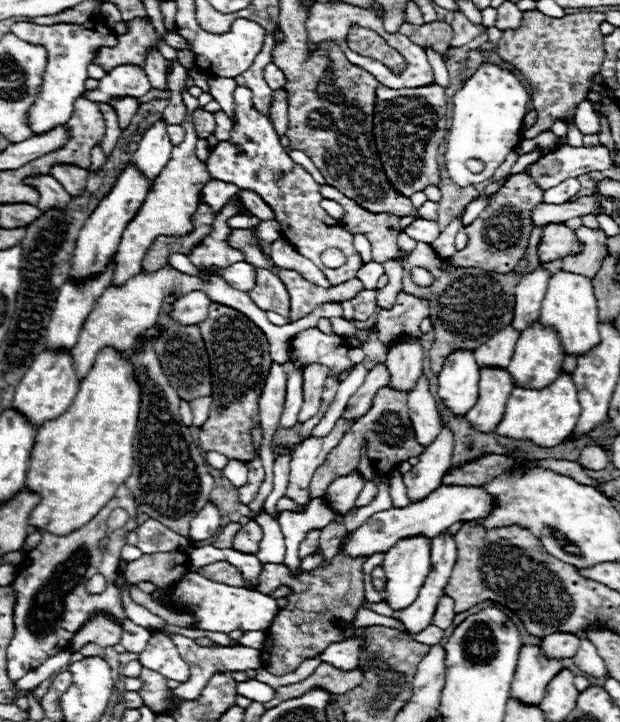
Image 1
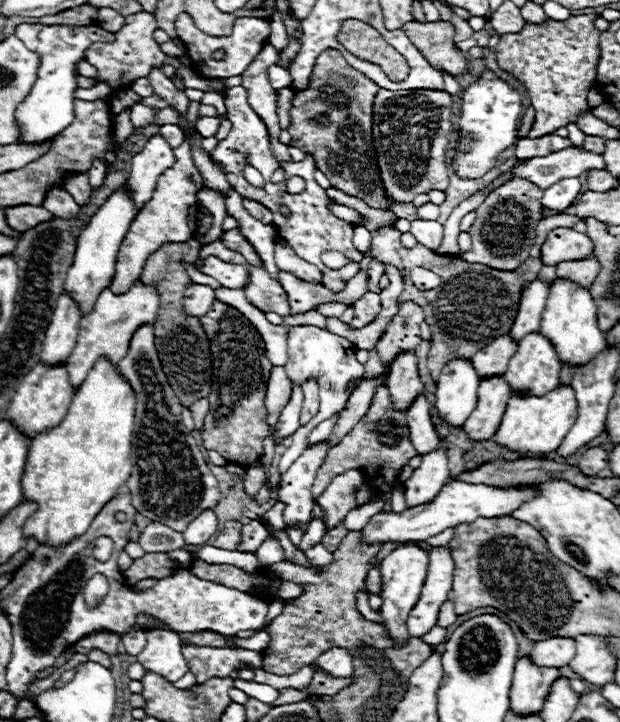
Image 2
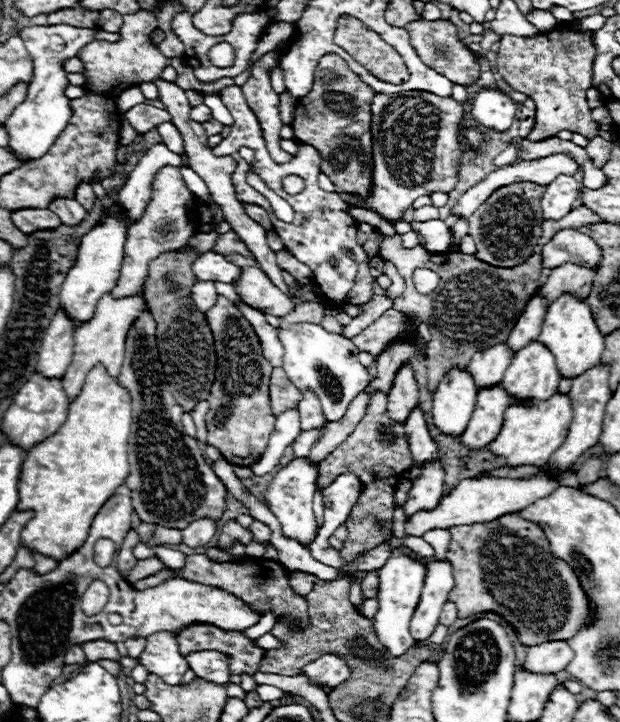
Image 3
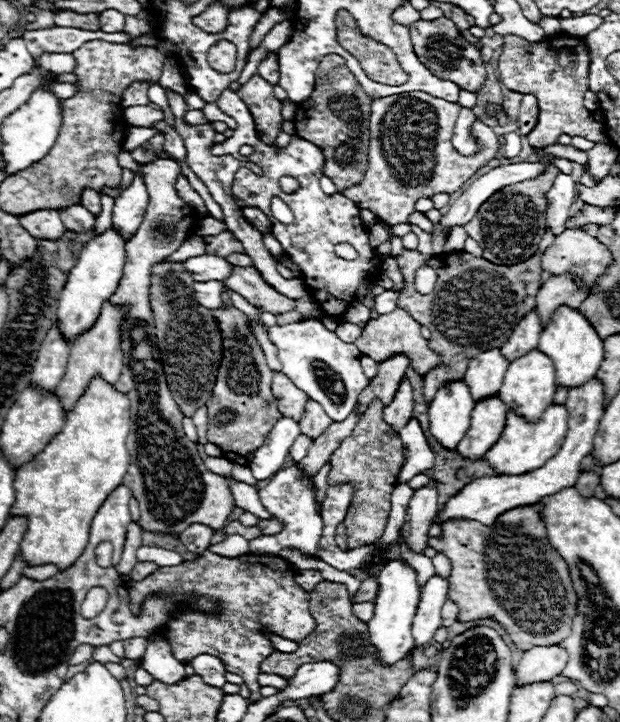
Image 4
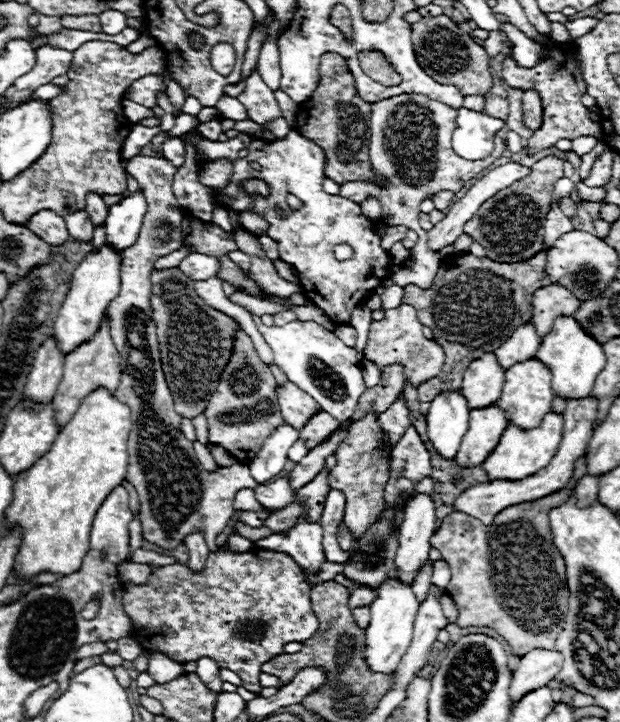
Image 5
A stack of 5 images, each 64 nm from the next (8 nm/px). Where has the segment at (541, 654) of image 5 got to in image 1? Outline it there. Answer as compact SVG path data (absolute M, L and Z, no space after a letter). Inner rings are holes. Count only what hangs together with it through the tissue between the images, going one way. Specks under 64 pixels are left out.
M554 632L554 634L548 634L540 642L540 646L542 646L542 650L548 656L554 656L554 658L570 658L580 648L580 636L570 634L570 632Z

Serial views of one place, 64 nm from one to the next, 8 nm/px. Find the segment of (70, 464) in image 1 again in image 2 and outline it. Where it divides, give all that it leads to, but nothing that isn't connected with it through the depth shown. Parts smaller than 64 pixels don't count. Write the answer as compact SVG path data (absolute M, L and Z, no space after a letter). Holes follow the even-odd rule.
M100 358L74 394L64 420L56 428L32 438L32 454L28 454L28 470L24 470L24 498L38 502L38 510L26 520L26 538L34 536L40 542L54 546L70 542L74 536L84 534L102 506L116 496L116 490L128 480L132 470L130 438L134 430L134 406L136 398L132 386L124 380L116 366L112 366L106 358Z

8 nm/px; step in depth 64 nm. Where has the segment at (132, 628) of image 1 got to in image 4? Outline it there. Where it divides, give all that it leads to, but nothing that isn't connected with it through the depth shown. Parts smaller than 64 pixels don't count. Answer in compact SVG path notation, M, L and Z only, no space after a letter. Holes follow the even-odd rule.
M130 638L128 642L124 642L124 646L126 646L126 658L140 660L146 650L146 640L144 638Z

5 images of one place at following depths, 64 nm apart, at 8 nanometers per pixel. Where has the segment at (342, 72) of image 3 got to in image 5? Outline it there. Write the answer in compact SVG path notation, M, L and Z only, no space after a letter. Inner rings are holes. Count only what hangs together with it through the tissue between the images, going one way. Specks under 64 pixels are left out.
M326 54L320 62L320 82L308 102L302 102L296 112L296 130L316 142L326 154L326 176L338 186L356 180L372 178L372 164L368 156L370 140L370 102L358 96L354 78L346 66L346 60L338 54Z

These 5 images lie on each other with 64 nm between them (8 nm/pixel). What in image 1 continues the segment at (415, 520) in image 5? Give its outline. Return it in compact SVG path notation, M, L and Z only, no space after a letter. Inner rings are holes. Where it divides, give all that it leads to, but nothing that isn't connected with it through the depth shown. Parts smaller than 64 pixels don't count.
M442 428L436 440L418 456L418 464L404 474L404 486L408 488L408 498L418 502L426 498L432 490L442 484L442 476L448 472L454 450L454 434L450 428Z

